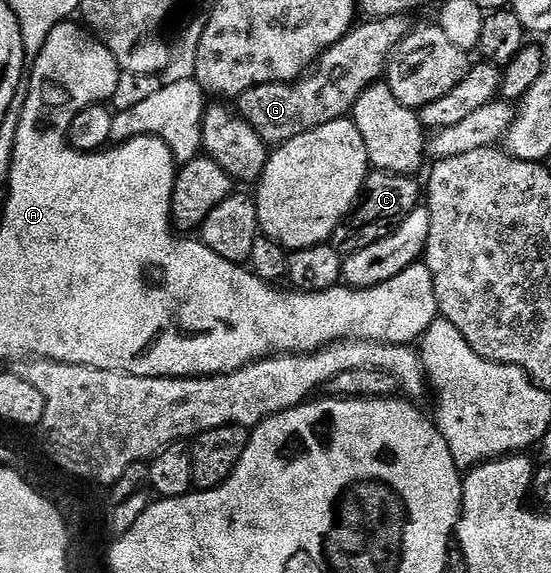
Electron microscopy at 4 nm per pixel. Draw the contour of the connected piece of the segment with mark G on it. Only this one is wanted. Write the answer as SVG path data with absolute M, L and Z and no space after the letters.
M383 16L358 23L335 46L317 59L311 74L287 84L257 84L235 100L235 112L270 146L286 144L304 132L327 126L327 122L346 119L359 94L386 75L389 58L402 38L411 31L410 17Z

